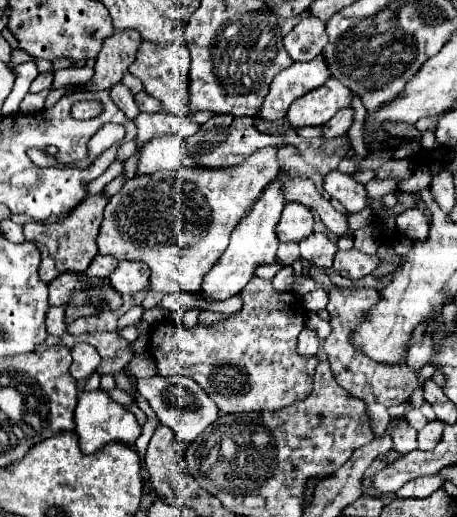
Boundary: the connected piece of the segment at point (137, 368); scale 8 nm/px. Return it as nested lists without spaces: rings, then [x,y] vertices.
[[[149,354],[135,355],[124,371],[137,377],[137,379],[149,378],[158,374],[156,364]]]

